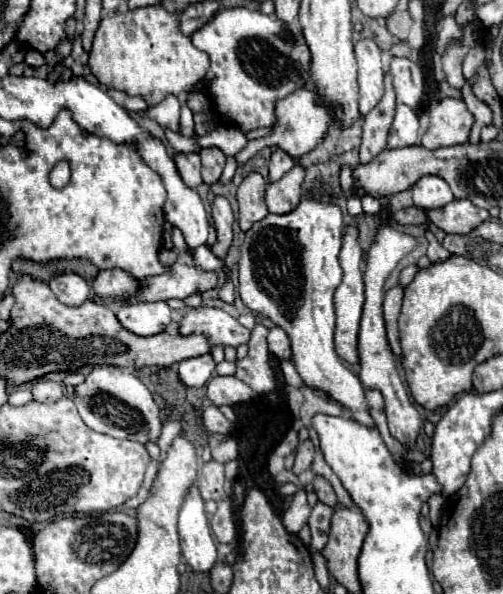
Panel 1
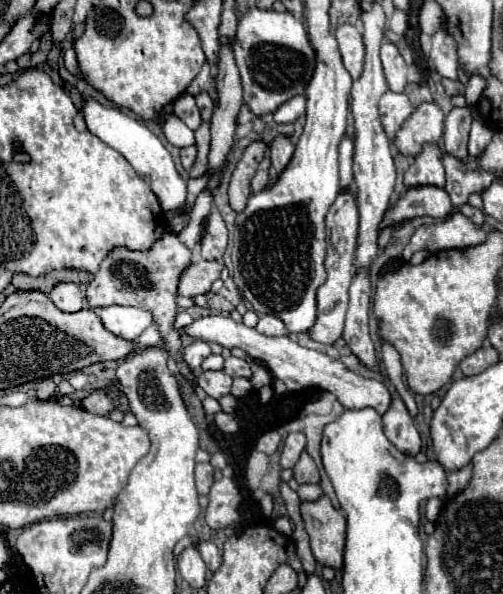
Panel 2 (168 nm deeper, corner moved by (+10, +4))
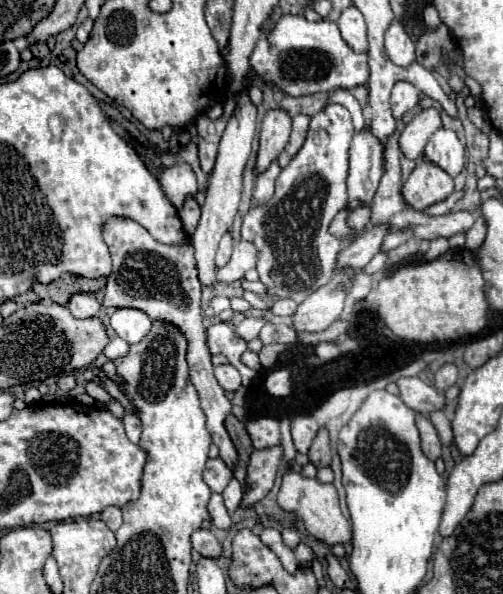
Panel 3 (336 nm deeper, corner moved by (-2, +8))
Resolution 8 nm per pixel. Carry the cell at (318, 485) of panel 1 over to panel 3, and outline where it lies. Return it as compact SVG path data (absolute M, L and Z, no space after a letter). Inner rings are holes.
M320 427L314 443L310 445L308 455L316 467L328 467L330 465L330 437L328 437L328 431L324 427Z

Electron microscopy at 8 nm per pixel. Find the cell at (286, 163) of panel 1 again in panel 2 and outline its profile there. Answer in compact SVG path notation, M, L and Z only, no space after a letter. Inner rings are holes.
M264 157L260 167L258 167L258 171L256 171L256 175L254 175L254 179L252 179L252 191L254 193L258 193L258 191L262 191L266 187L266 183L268 183L268 169L270 169L270 157Z

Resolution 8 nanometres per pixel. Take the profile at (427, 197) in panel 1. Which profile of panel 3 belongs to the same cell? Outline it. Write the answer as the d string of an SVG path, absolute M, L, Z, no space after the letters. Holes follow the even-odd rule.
M440 127L428 141L424 159L440 165L450 177L456 177L464 167L464 145L454 131Z

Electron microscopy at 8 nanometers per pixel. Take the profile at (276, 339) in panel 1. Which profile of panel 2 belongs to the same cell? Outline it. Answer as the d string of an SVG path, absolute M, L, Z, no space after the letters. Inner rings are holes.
M262 315L258 325L256 325L256 331L260 331L262 335L268 335L268 337L280 337L280 335L288 335L284 323L274 317L274 315Z

